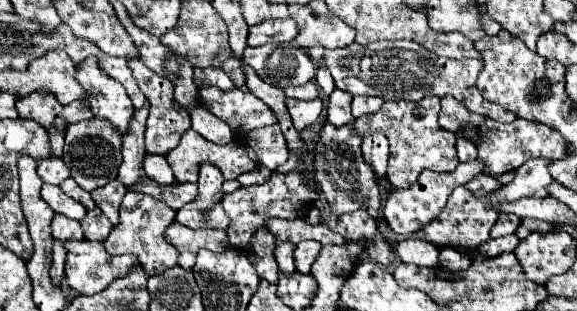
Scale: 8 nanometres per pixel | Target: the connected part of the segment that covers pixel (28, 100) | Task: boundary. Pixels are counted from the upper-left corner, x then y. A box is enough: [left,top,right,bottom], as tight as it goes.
[17,89,93,157]

